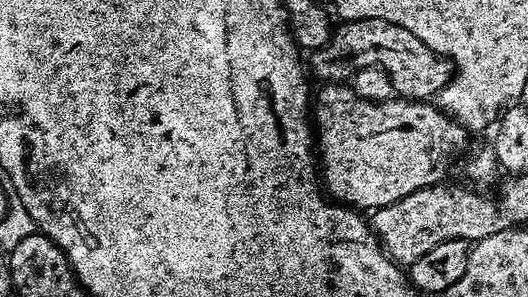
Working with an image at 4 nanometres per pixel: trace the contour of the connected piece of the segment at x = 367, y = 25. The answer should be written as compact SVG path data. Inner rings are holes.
M363 19L362 21L347 21L338 24L338 29L334 31L333 38L326 40L321 48L312 54L313 69L322 77L325 83L341 83L350 76L351 71L380 65L387 71L387 75L393 84L394 94L401 99L410 99L412 101L429 101L440 94L443 87L447 87L453 79L455 72L453 62L448 57L431 51L423 39L415 39L411 31L407 31L398 25L387 23L383 19Z

